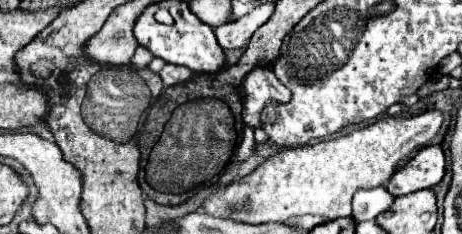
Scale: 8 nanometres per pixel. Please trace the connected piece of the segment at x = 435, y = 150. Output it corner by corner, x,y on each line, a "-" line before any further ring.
426,146
412,160
408,160
400,170
396,170
386,190
398,198
416,190
434,188
444,176
444,164
446,160
442,148

